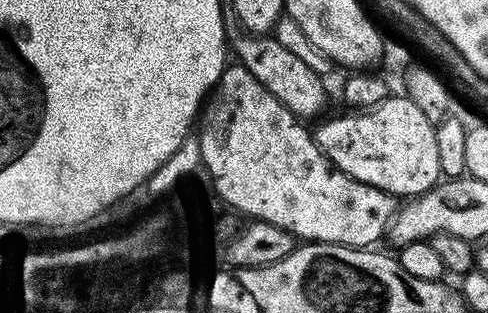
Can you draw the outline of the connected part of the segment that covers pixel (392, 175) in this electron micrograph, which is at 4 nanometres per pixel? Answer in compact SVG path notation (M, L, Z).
M389 95L381 105L367 111L344 111L340 117L340 137L344 140L344 162L342 168L347 177L367 185L378 187L384 193L391 193L400 199L419 197L430 192L441 180L438 167L438 139L436 126L432 125L426 113L412 103L405 95Z

